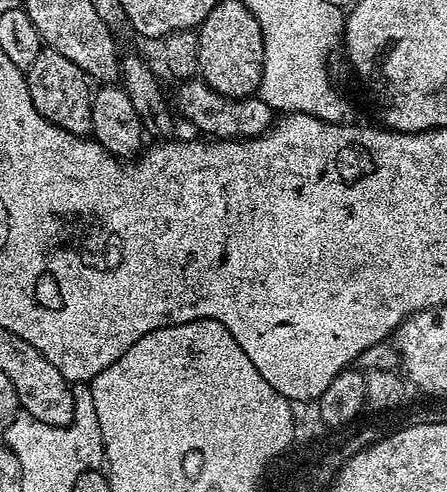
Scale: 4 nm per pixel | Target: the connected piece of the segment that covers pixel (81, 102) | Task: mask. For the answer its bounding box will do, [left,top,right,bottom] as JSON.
[25,49,93,136]

